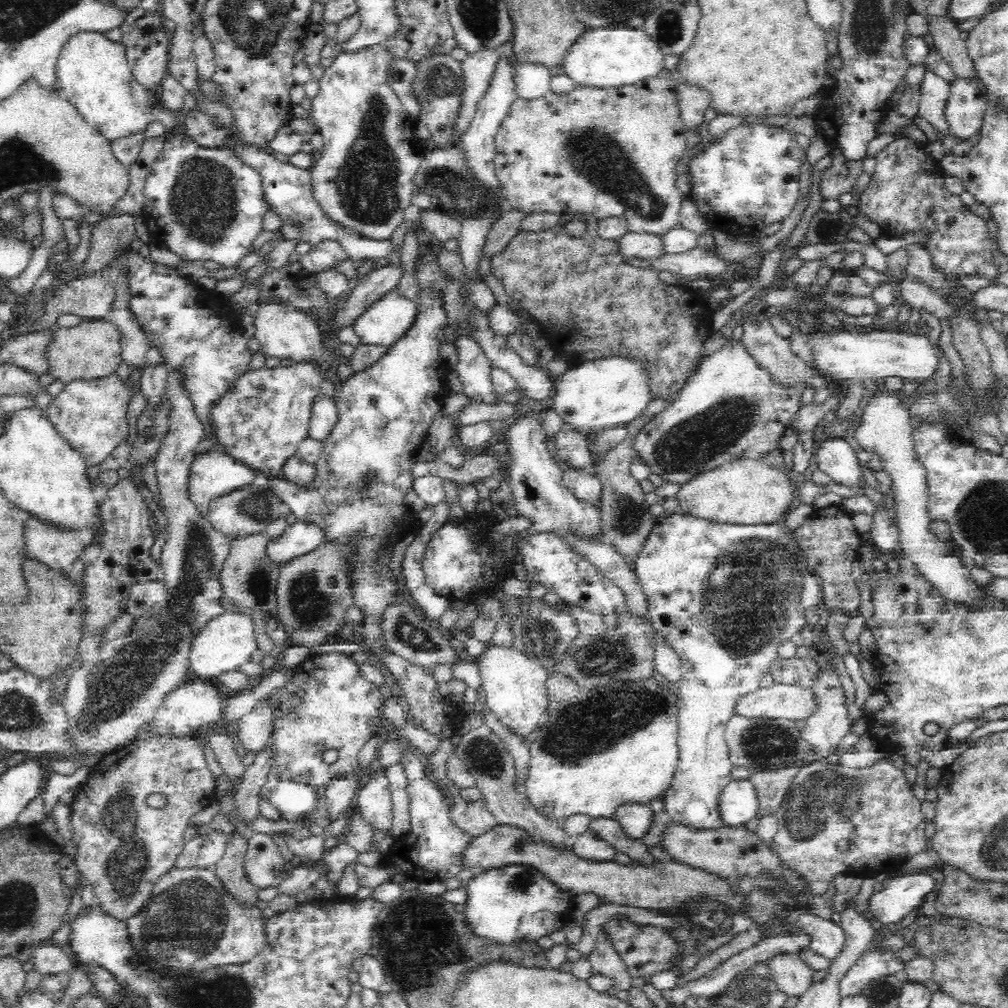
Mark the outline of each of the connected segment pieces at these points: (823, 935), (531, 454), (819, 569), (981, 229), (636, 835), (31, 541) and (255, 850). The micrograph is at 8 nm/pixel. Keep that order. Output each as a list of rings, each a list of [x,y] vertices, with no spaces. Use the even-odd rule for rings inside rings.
[[[804,910],[798,916],[797,928],[812,935],[809,950],[826,960],[834,961],[846,946],[843,929],[831,920],[823,920]]]
[[[529,413],[518,419],[506,434],[506,441],[509,444],[509,475],[505,486],[514,495],[518,514],[536,519],[536,524],[530,526],[528,532],[522,533],[549,532],[563,534],[587,544],[606,543],[606,533],[602,529],[604,519],[599,506],[594,502],[581,500],[562,484],[561,470],[548,452],[541,421],[538,414]]]
[[[841,506],[815,510],[795,531],[795,542],[806,556],[811,574],[819,582],[822,602],[830,612],[842,612],[846,618],[860,616],[860,592],[851,575],[852,562],[860,559],[861,536],[851,514]]]
[[[906,132],[898,133],[888,146],[880,149],[873,159],[876,161],[874,173],[870,175],[870,182],[861,195],[856,197],[856,203],[864,214],[876,222],[881,234],[890,238],[902,236],[922,236],[925,248],[932,255],[936,268],[944,274],[956,276],[980,276],[994,281],[999,275],[994,265],[994,236],[988,232],[988,221],[969,211],[969,207],[960,199],[960,195],[953,195],[945,187],[945,174],[939,168],[939,160],[932,158],[926,150],[926,141],[914,141],[908,138]]]
[[[626,804],[618,807],[613,819],[630,839],[642,840],[652,821],[653,812],[647,805]]]
[[[32,517],[22,524],[22,532],[26,552],[42,556],[42,561],[54,569],[66,570],[72,560],[81,555],[84,547],[78,534],[53,530]]]
[[[250,833],[245,874],[258,889],[279,886],[286,880],[286,863],[272,835]]]

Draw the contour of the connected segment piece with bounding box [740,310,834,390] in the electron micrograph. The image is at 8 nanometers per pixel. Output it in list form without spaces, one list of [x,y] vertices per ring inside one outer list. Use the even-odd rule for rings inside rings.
[[[766,310],[761,311],[759,314],[744,316],[741,320],[741,326],[743,330],[740,339],[742,344],[746,345],[748,351],[757,358],[763,368],[766,368],[769,372],[777,376],[779,382],[793,382],[793,384],[801,382],[801,384],[805,384],[807,387],[812,384],[817,390],[822,389],[828,383],[831,387],[834,386],[833,381],[824,378],[816,370],[807,368],[806,364],[790,350],[790,341],[777,334],[772,326],[769,313]]]

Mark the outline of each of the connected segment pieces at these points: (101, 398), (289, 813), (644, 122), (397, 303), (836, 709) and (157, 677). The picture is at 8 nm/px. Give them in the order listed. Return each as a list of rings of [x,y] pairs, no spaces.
[[[117,375],[96,380],[79,379],[68,383],[44,412],[59,436],[85,458],[88,468],[98,468],[118,444],[127,439],[126,412],[132,395],[132,388],[127,388]]]
[[[341,653],[326,654],[326,655],[311,655],[308,656],[304,663],[302,663],[299,667],[294,669],[292,673],[293,678],[292,681],[302,690],[304,690],[304,696],[301,698],[300,703],[294,704],[291,708],[291,714],[288,718],[280,718],[279,716],[274,720],[274,725],[272,726],[272,734],[271,734],[271,742],[274,747],[276,747],[276,762],[274,762],[274,768],[270,770],[270,774],[268,774],[268,778],[266,784],[262,786],[262,790],[260,792],[261,798],[264,798],[270,802],[277,808],[281,815],[286,818],[286,820],[294,820],[298,824],[301,824],[307,817],[311,814],[312,810],[316,806],[316,802],[320,799],[316,796],[316,792],[312,790],[312,786],[319,783],[328,783],[330,780],[333,780],[330,772],[332,772],[332,763],[327,764],[324,763],[322,759],[322,754],[326,752],[326,750],[336,750],[338,752],[338,760],[350,760],[350,758],[354,758],[354,756],[358,756],[358,752],[360,749],[372,736],[376,734],[379,727],[382,726],[382,721],[384,720],[382,710],[386,708],[386,700],[387,697],[380,692],[380,687],[376,686],[376,684],[368,681],[362,671],[360,671],[360,667],[356,664],[355,661],[351,659],[350,656],[344,655]]]
[[[665,69],[652,80],[638,82],[638,84],[624,86],[624,88],[597,90],[597,88],[578,88],[576,86],[566,96],[558,96],[552,91],[548,91],[544,96],[537,99],[522,100],[521,98],[516,98],[514,102],[510,103],[508,112],[495,136],[495,173],[505,190],[506,206],[504,210],[507,212],[519,212],[524,216],[532,213],[559,215],[582,213],[594,216],[598,220],[608,217],[624,217],[628,231],[650,234],[660,238],[668,234],[670,230],[681,226],[682,212],[680,210],[682,210],[682,202],[684,202],[686,196],[678,191],[678,186],[676,186],[677,175],[674,168],[678,160],[685,160],[684,152],[687,145],[686,137],[683,135],[685,126],[679,117],[678,109],[675,107],[673,84],[669,80],[667,72],[668,69]]]
[[[390,289],[366,305],[351,322],[360,345],[394,344],[414,320],[416,302],[405,298],[398,289]]]
[[[824,670],[816,684],[812,685],[816,691],[816,699],[820,701],[820,710],[814,712],[807,720],[804,730],[799,731],[799,737],[806,742],[819,760],[835,761],[839,755],[838,748],[842,738],[848,734],[850,721],[847,718],[847,709],[841,705],[843,696],[842,686],[836,672]]]
[[[176,373],[170,374],[168,381],[171,389],[169,394],[173,398],[173,412],[170,414],[171,428],[154,461],[156,482],[161,493],[167,524],[165,527],[167,537],[160,547],[157,559],[161,570],[160,580],[167,590],[166,596],[142,616],[137,617],[134,632],[128,639],[114,640],[103,645],[91,660],[78,660],[69,668],[65,682],[64,709],[70,719],[70,735],[74,737],[74,743],[78,743],[78,752],[87,752],[98,757],[104,749],[130,738],[140,726],[152,720],[166,695],[191,677],[190,652],[192,652],[193,641],[199,636],[202,628],[206,628],[210,620],[224,612],[224,607],[220,605],[220,598],[224,598],[221,574],[234,538],[233,535],[214,528],[207,515],[202,514],[190,499],[188,490],[190,465],[197,453],[206,446],[205,424],[194,413],[193,405],[180,387]]]

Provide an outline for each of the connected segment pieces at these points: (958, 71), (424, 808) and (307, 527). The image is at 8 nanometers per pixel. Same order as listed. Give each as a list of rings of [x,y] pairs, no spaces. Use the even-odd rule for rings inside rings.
[[[950,18],[928,20],[935,48],[950,65],[956,78],[966,81],[979,80],[974,63],[967,55],[965,41],[960,38],[961,34],[956,23]]]
[[[431,777],[409,780],[406,790],[409,796],[410,830],[394,842],[381,867],[396,871],[402,878],[410,876],[420,883],[443,883],[457,878],[467,867],[466,850],[473,844],[475,836],[456,825],[449,800]]]
[[[297,518],[286,526],[279,537],[268,544],[268,555],[284,564],[290,559],[306,554],[320,546],[326,539],[326,531],[319,524]]]

